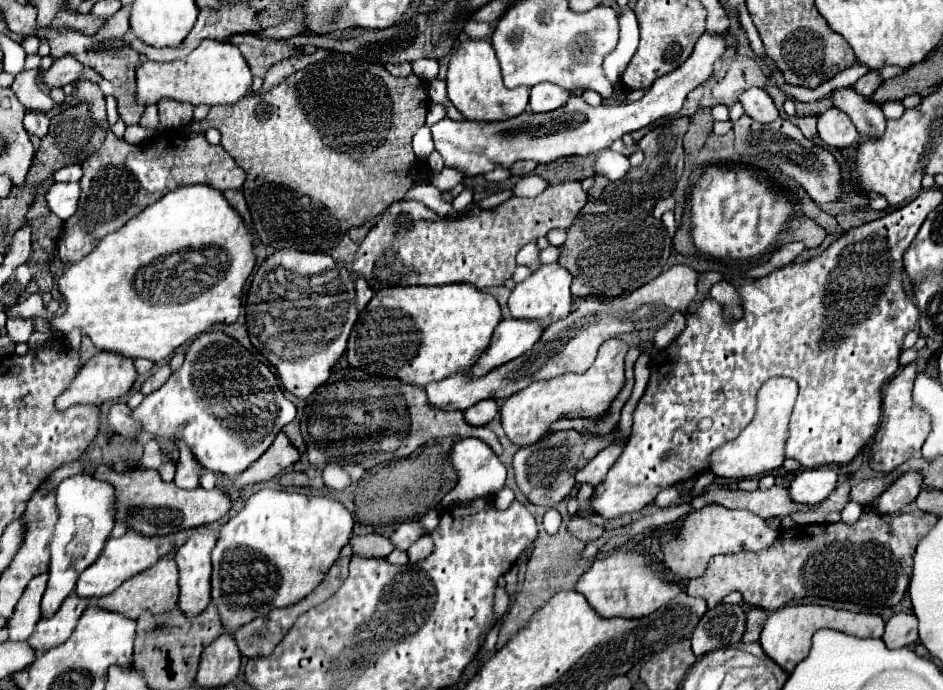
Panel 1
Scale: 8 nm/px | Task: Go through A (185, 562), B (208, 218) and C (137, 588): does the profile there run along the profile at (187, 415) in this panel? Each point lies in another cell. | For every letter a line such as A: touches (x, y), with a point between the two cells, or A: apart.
A: apart
B: touches (200, 334)
C: apart

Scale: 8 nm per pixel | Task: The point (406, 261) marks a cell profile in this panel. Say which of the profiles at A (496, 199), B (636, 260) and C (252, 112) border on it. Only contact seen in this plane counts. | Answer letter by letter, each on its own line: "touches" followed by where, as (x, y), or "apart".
A: touches (493, 206)
B: touches (577, 216)
C: touches (385, 210)

